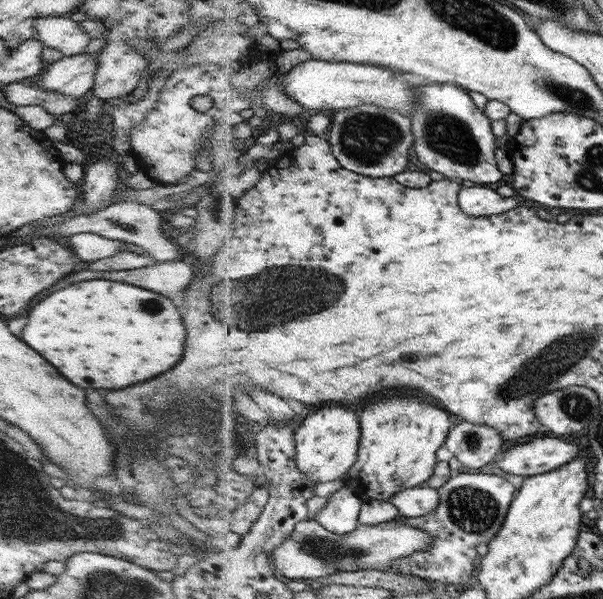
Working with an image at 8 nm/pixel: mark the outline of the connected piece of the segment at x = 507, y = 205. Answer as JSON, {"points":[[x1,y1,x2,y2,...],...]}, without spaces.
{"points":[[475,185,463,187,460,195,460,203,470,216,492,216,492,214,502,214,518,206,518,200,514,197,502,197,496,193,489,185]]}

